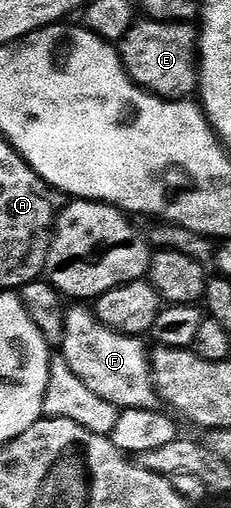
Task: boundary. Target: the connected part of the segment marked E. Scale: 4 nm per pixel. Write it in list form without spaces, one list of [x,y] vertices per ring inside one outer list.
[[[150,18],[136,19],[117,44],[123,69],[136,86],[158,96],[160,100],[191,100],[199,90],[199,34],[200,29],[191,22],[174,24]]]

